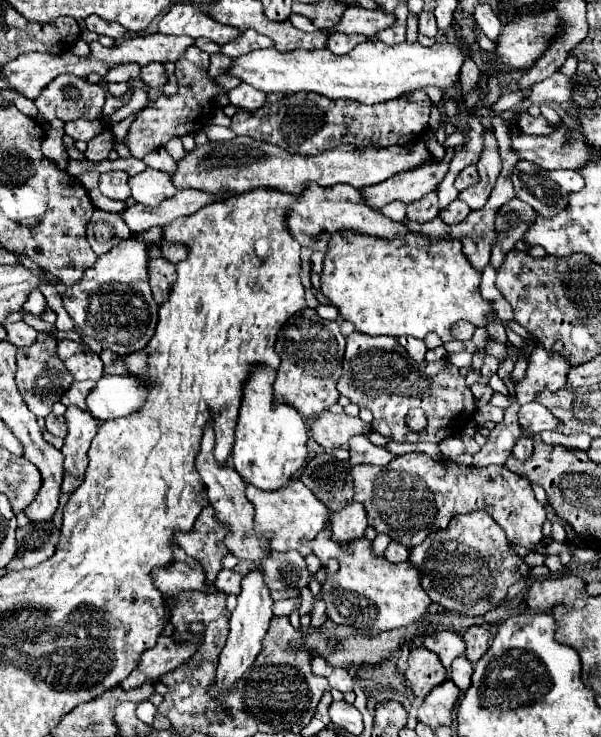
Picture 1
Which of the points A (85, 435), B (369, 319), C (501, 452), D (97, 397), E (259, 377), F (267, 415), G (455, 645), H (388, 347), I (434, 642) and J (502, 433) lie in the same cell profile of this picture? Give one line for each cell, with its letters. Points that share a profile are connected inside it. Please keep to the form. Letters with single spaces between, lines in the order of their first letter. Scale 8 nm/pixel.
A
B
C J
D
E F
G I
H

